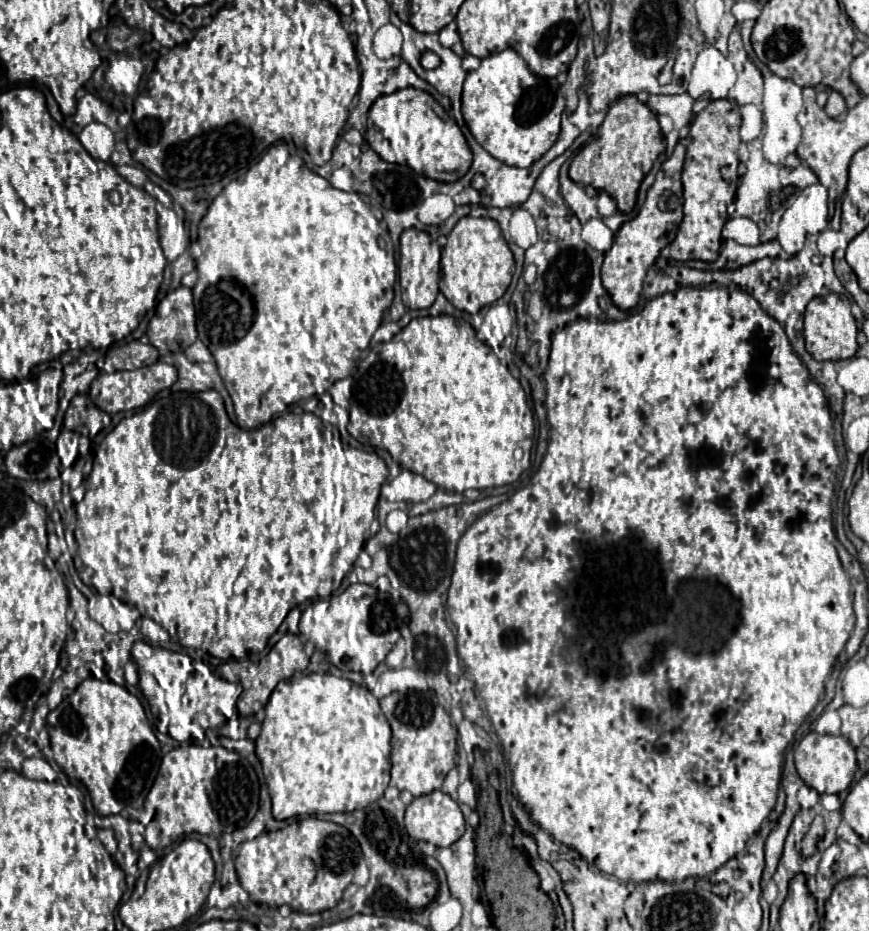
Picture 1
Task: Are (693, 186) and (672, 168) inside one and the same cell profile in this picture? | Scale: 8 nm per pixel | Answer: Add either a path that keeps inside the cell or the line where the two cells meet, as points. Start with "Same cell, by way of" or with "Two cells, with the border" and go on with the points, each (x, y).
Two cells, with the border (659, 256), (660, 252), (674, 240), (683, 220), (684, 193), (681, 175), (685, 162), (684, 141)

